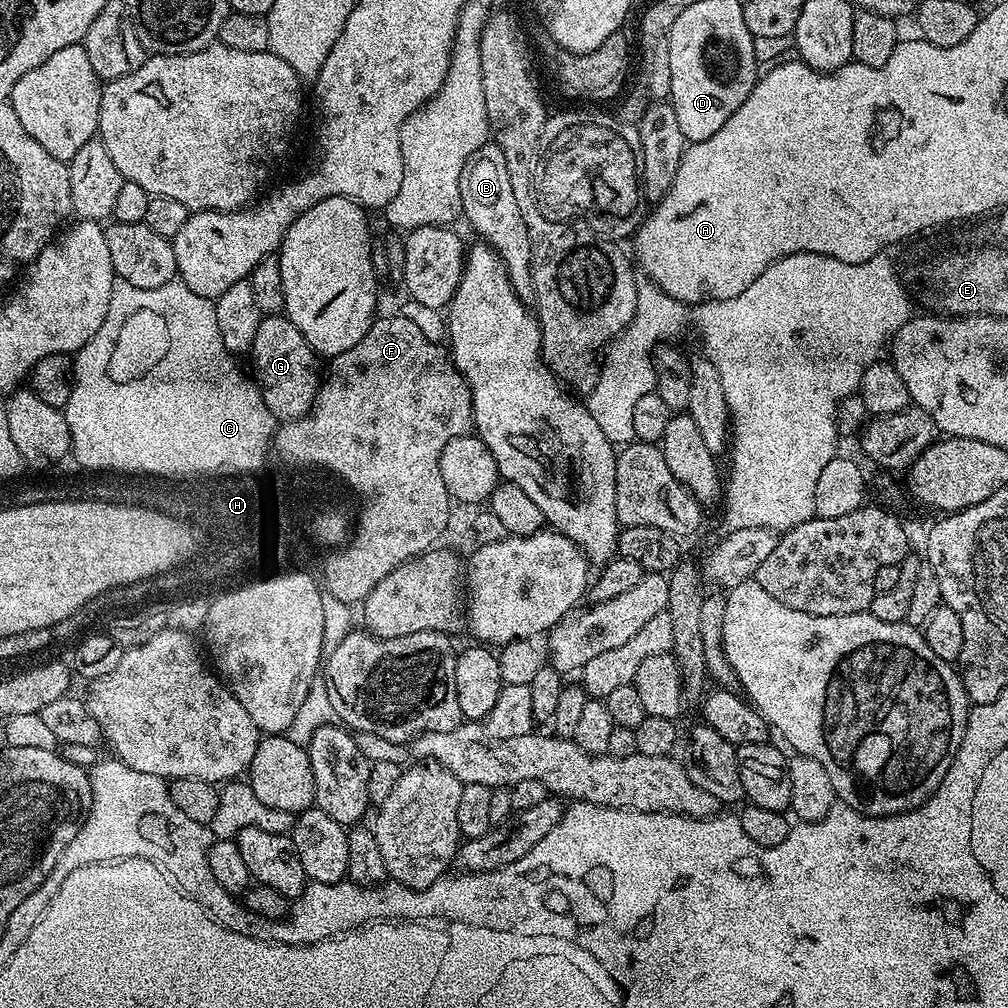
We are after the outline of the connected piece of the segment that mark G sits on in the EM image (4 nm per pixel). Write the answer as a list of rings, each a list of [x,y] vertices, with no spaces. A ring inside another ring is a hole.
[[[283,314],[264,316],[258,326],[258,334],[254,334],[254,342],[250,349],[251,356],[253,368],[251,371],[254,373],[256,383],[260,386],[260,393],[270,414],[274,414],[277,421],[280,422],[297,420],[305,416],[311,410],[312,404],[316,400],[316,393],[320,390],[322,368],[316,365],[318,363],[316,351],[308,345],[306,338],[302,338],[298,326],[294,326],[294,322],[290,322]]]

